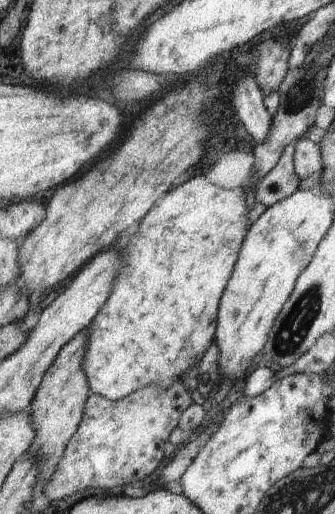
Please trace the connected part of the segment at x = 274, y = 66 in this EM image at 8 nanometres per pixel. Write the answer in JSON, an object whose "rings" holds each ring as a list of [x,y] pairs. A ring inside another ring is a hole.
{"rings":[[[272,38],[263,41],[254,62],[254,82],[258,88],[277,91],[287,72],[288,46],[281,46]]]}

